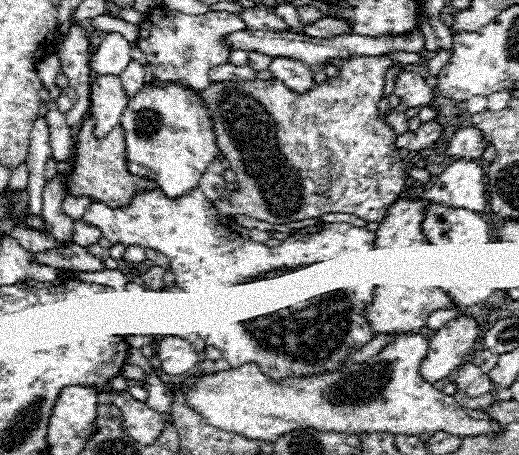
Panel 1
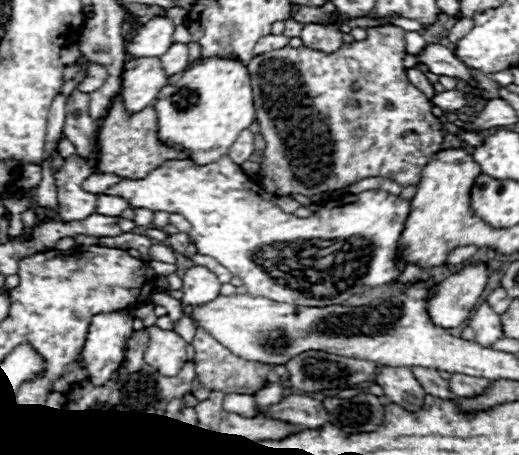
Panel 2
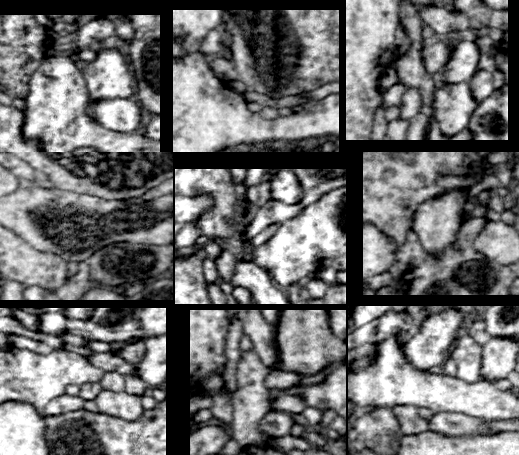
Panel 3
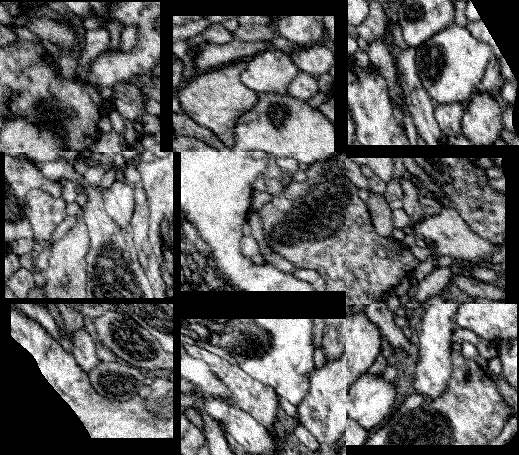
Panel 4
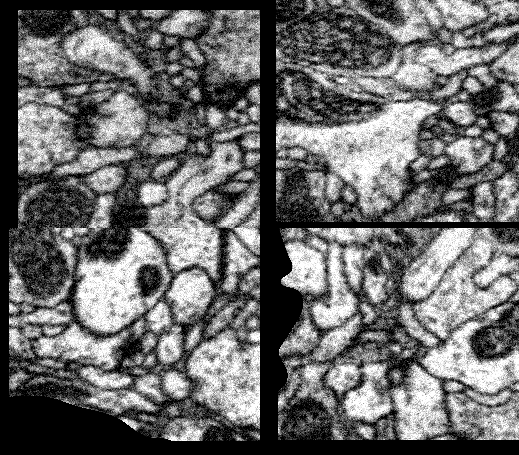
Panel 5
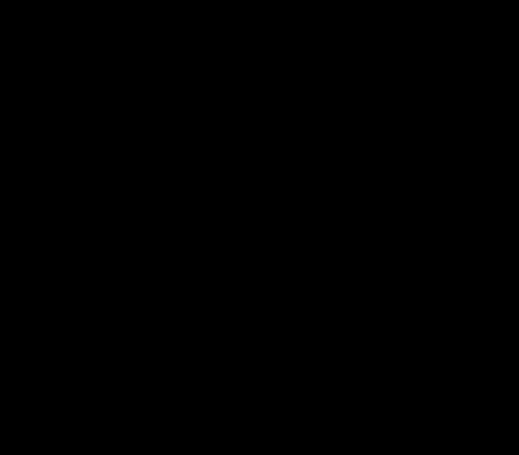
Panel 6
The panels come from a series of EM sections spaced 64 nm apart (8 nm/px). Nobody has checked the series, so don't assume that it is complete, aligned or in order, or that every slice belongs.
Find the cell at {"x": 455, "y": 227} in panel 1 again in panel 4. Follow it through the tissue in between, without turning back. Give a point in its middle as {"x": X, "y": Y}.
{"x": 346, "y": 438}

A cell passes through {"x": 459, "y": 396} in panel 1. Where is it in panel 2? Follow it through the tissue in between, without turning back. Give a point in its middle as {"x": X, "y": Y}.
{"x": 508, "y": 345}

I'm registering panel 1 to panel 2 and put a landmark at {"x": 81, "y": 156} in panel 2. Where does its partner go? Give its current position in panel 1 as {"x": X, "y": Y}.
{"x": 64, "y": 170}

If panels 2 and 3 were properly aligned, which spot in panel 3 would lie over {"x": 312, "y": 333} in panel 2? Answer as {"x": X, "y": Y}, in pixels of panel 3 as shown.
{"x": 115, "y": 225}

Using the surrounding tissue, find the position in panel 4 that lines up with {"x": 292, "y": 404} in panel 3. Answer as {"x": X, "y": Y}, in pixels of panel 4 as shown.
{"x": 145, "y": 101}

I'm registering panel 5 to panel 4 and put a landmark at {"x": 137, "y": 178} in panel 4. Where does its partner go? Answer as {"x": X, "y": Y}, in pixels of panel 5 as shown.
{"x": 422, "y": 103}

